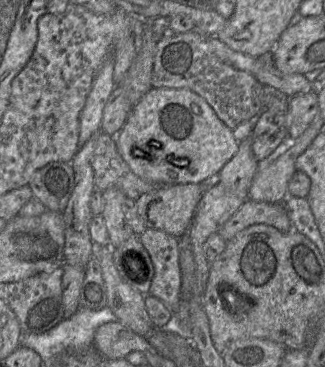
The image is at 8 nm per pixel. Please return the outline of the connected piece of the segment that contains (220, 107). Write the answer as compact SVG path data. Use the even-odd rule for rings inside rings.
M197 30L175 34L173 37L161 39L157 42L151 76L152 88L188 89L198 94L215 111L218 118L230 129L234 129L241 122L255 120L263 110L262 87L258 80L250 73L237 70L222 62L210 49L205 35Z

